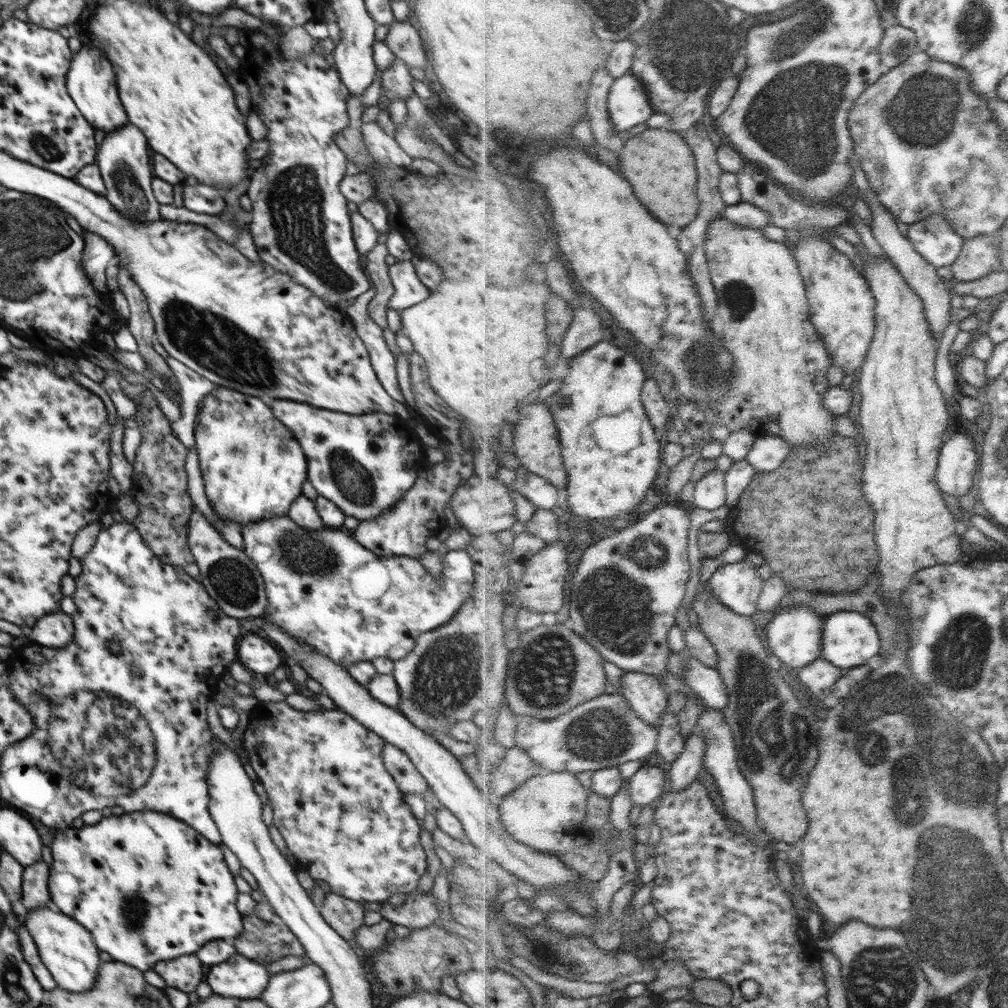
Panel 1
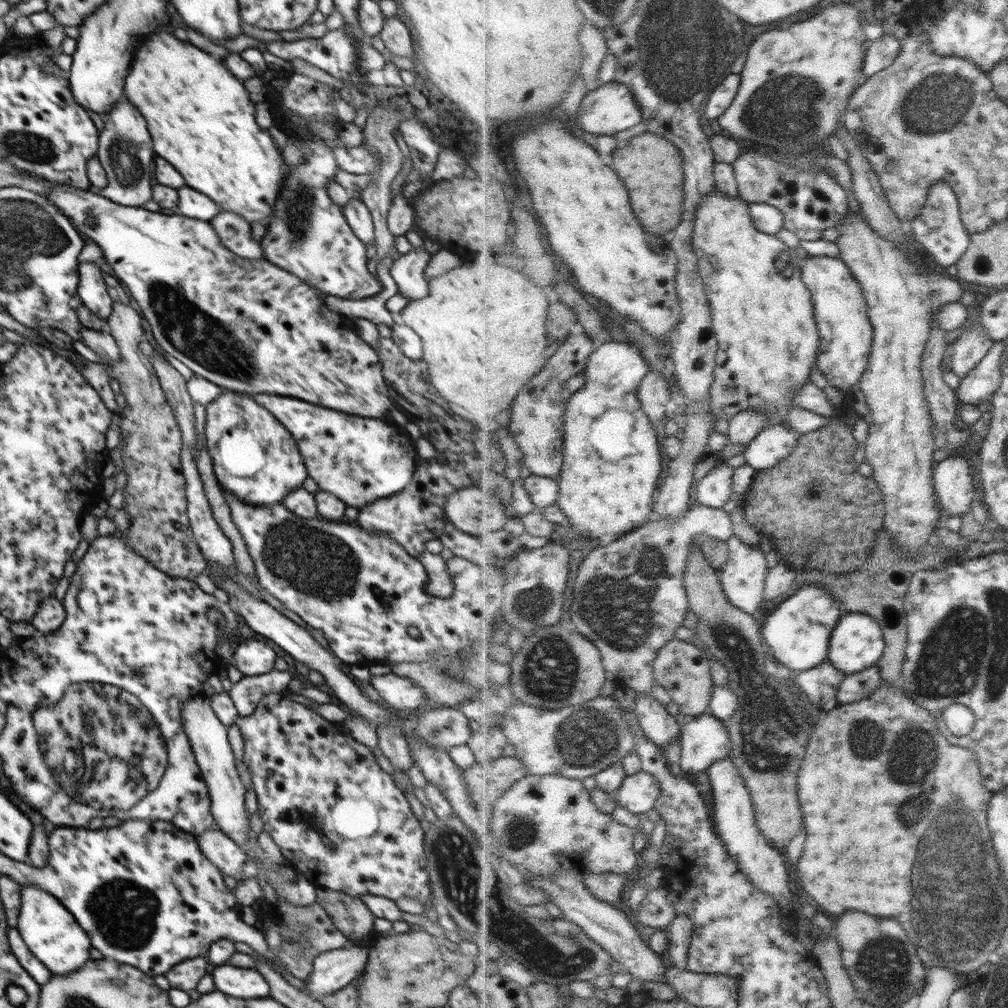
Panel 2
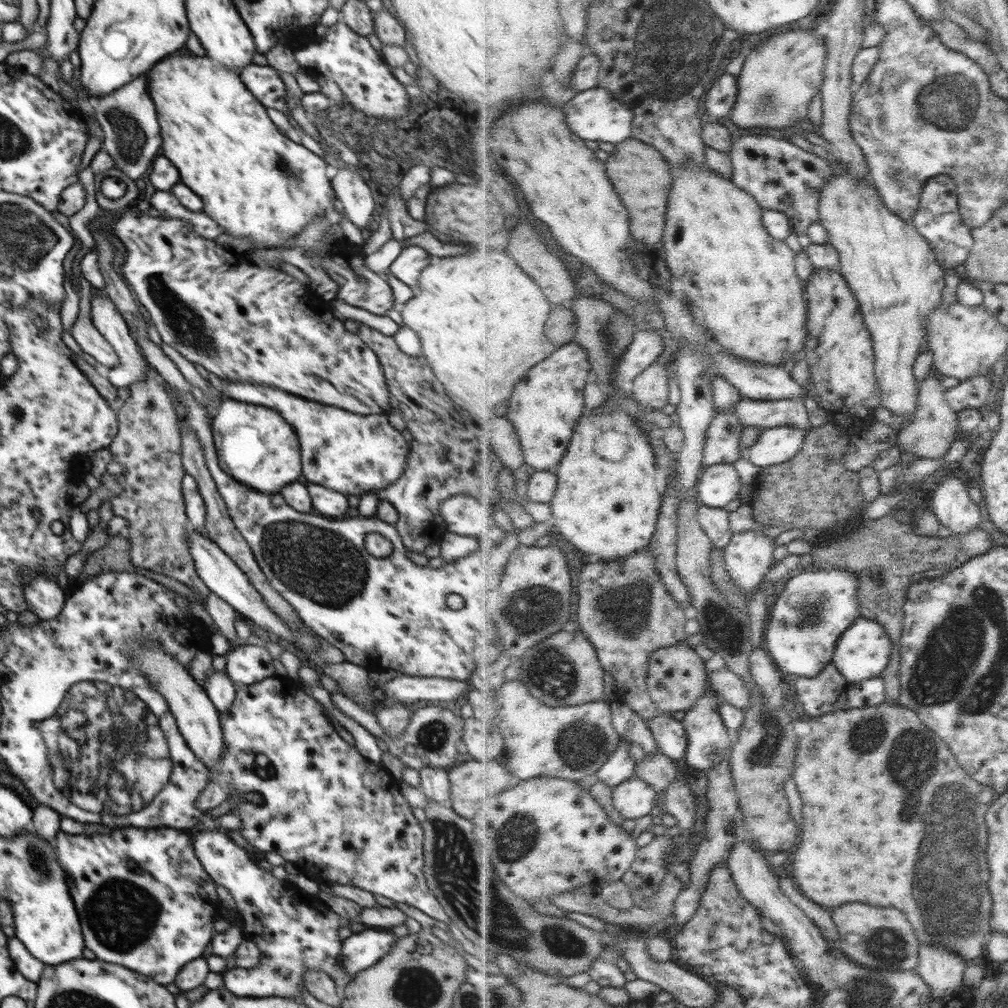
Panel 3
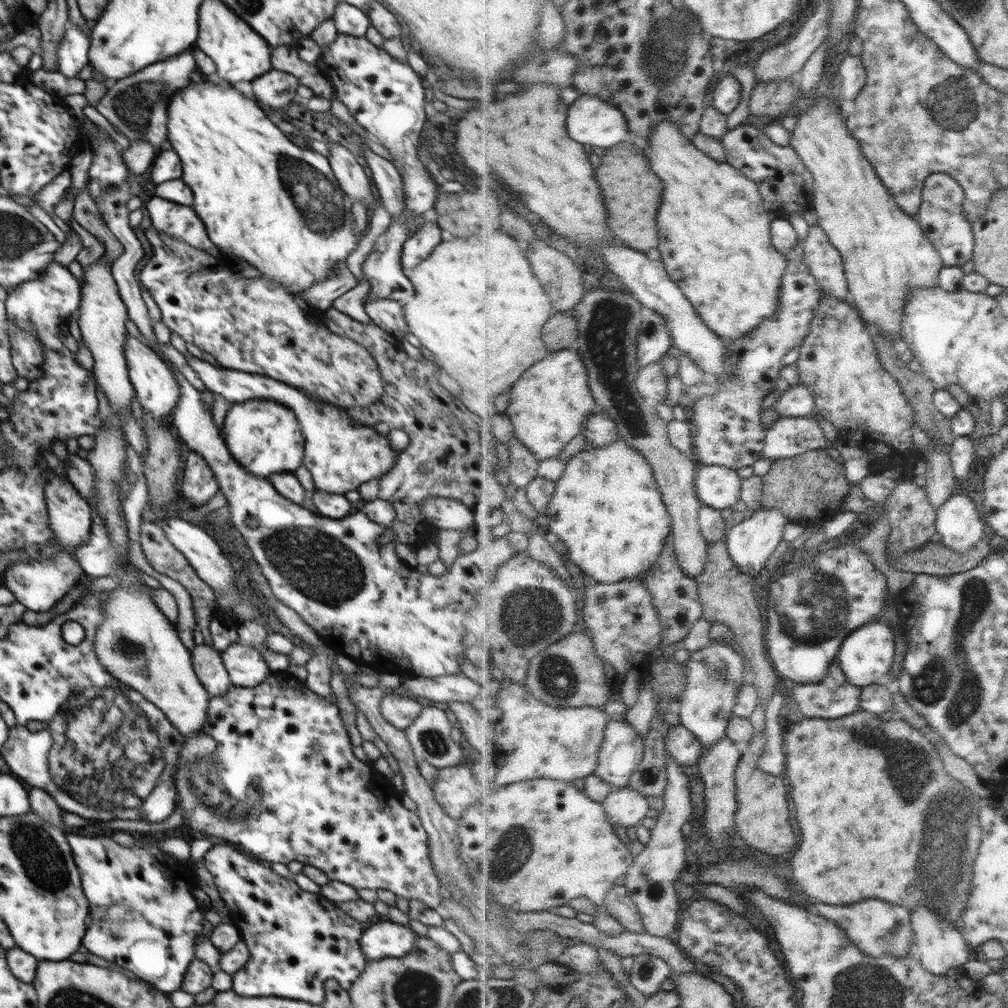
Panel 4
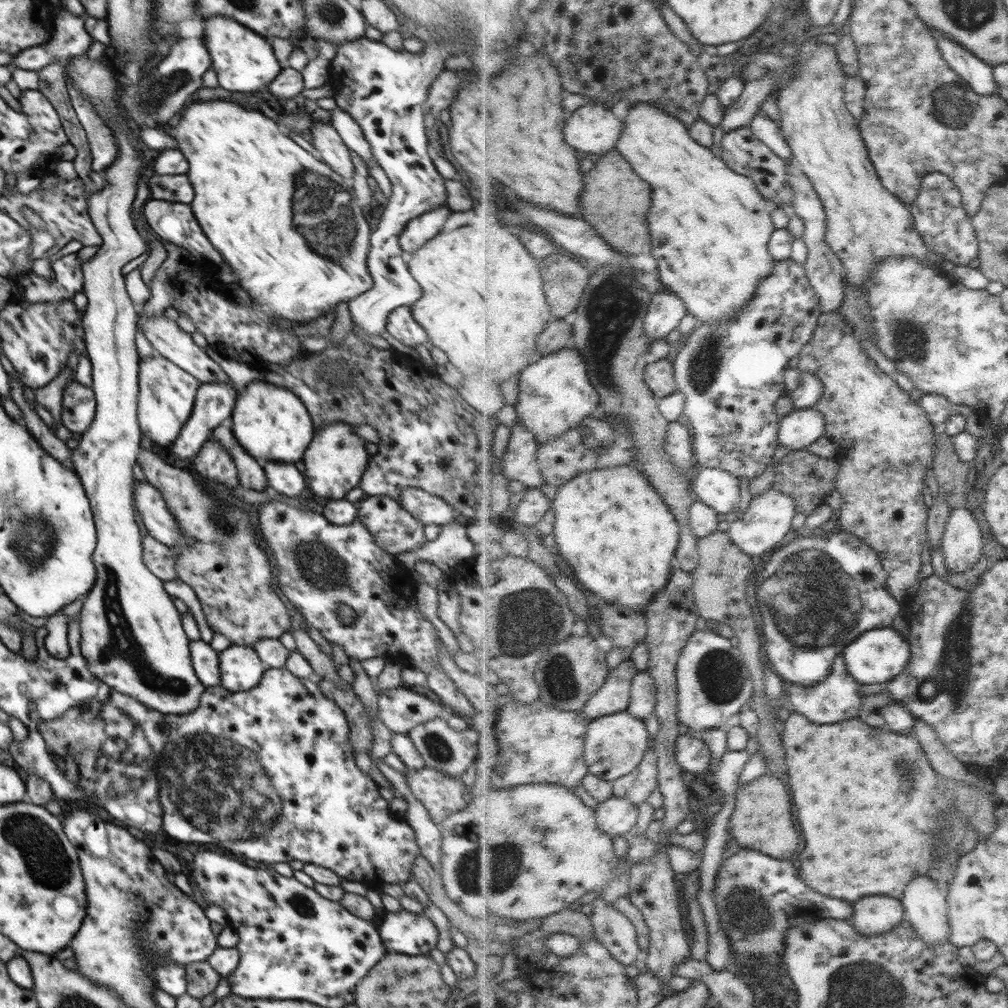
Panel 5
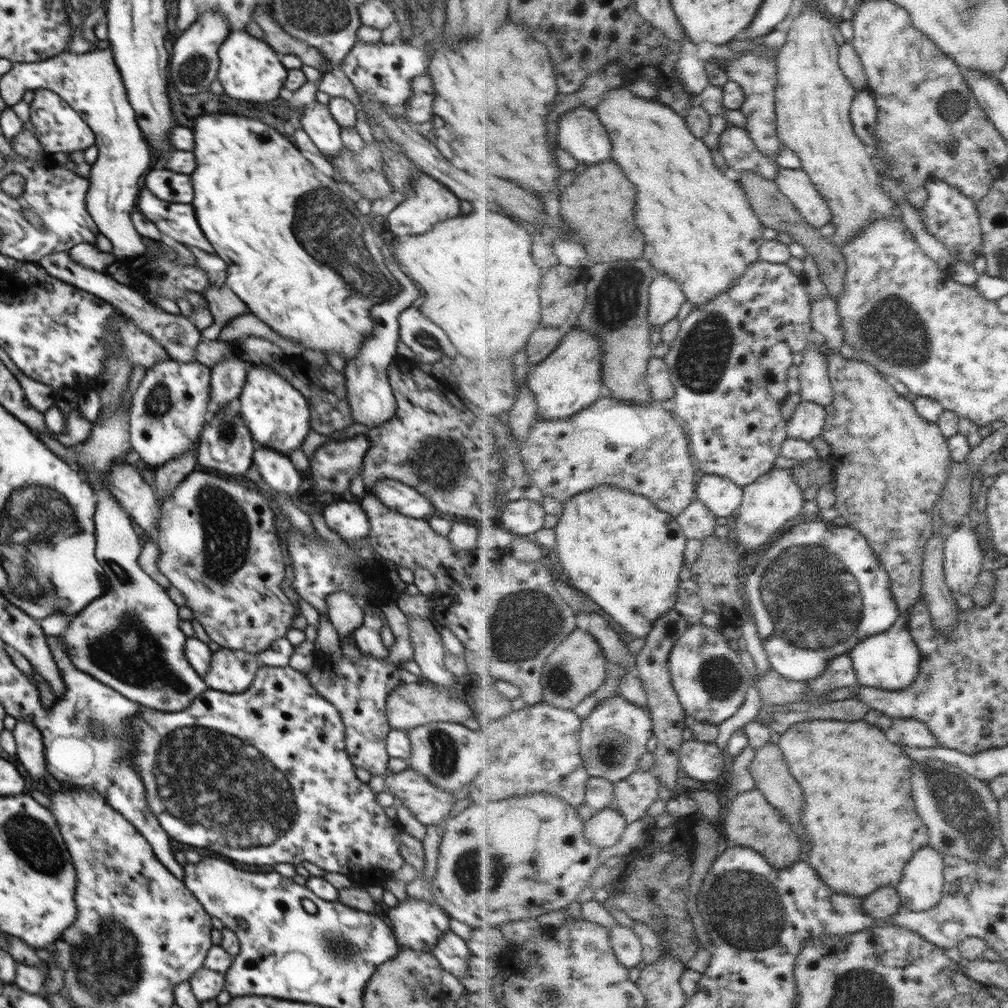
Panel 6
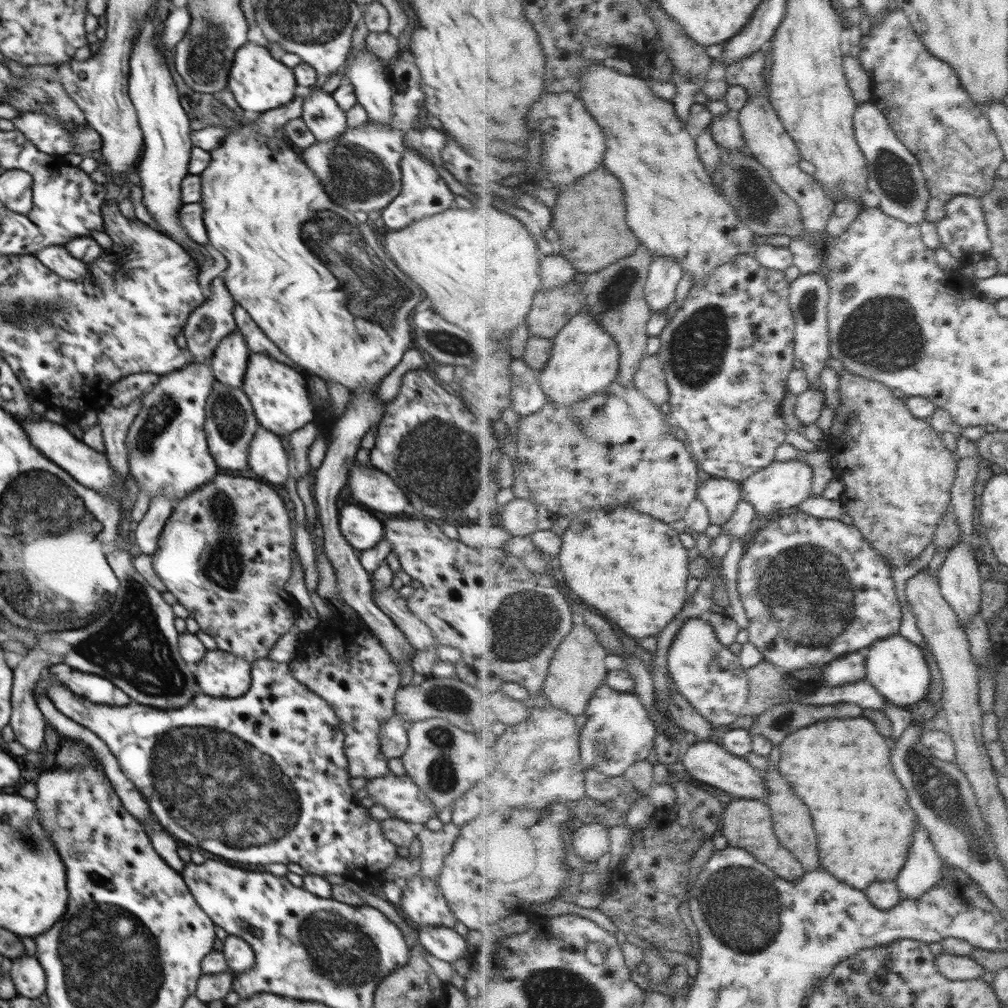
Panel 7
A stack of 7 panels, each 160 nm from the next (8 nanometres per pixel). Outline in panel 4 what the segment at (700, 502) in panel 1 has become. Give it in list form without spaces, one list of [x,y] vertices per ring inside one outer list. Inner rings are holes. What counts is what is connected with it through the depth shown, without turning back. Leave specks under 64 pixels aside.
[[[702,464],[697,489],[705,505],[719,510],[734,509],[738,502],[743,501],[743,479],[738,470],[729,466]]]

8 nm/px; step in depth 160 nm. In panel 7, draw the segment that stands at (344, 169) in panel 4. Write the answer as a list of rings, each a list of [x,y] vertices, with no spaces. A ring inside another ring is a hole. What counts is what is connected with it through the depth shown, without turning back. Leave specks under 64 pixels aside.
[[[323,87],[315,88],[303,100],[300,116],[318,141],[338,138],[347,127],[347,114]]]

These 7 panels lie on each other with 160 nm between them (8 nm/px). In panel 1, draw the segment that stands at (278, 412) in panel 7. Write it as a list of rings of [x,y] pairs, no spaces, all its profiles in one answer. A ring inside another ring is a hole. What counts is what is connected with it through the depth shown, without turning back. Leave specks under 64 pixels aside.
[[[218,387],[214,391],[211,391],[204,401],[200,404],[198,414],[196,415],[196,425],[194,425],[194,440],[195,448],[199,456],[200,470],[202,472],[202,478],[204,480],[204,489],[210,507],[215,510],[215,513],[221,519],[225,521],[235,522],[240,528],[251,522],[258,522],[266,520],[272,517],[287,516],[289,509],[292,506],[292,502],[295,502],[302,495],[302,484],[307,480],[307,458],[304,451],[292,432],[272,416],[272,410],[268,408],[265,402],[262,402],[260,398],[254,398],[254,396],[238,393],[234,390],[229,390],[225,387]]]

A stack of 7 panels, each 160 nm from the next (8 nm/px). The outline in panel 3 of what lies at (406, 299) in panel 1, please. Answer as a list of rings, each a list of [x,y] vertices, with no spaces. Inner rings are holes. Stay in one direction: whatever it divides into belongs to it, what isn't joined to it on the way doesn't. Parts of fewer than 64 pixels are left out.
[[[408,246],[402,249],[398,258],[389,266],[388,272],[408,285],[414,293],[419,289],[418,277],[431,263],[431,254],[421,246]]]

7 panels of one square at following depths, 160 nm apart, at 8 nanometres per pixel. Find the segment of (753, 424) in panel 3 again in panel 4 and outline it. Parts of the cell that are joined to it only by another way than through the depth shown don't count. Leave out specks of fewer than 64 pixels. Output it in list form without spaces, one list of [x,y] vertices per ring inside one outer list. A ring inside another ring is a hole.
[[[806,385],[791,386],[776,406],[782,417],[810,417],[817,412],[816,396]]]

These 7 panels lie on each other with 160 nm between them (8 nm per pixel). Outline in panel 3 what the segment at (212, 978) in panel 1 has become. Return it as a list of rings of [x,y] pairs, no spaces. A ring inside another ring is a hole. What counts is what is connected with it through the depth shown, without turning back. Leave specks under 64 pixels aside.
[[[223,830],[198,832],[198,835],[194,836],[193,848],[195,856],[198,857],[204,871],[214,879],[214,883],[228,888],[232,894],[237,914],[239,914],[243,938],[255,942],[262,954],[258,968],[250,970],[240,967],[226,972],[226,976],[224,976],[225,987],[232,994],[237,997],[266,998],[266,996],[274,996],[289,999],[291,996],[301,996],[301,992],[305,988],[304,980],[302,980],[304,973],[316,969],[328,974],[335,985],[346,986],[351,982],[350,976],[339,965],[339,954],[342,950],[343,940],[338,937],[338,928],[343,925],[344,919],[333,912],[327,902],[319,900],[319,895],[311,895],[299,889],[296,884],[280,881],[271,872],[254,864],[248,857],[248,852],[237,846],[230,838],[229,833]]]

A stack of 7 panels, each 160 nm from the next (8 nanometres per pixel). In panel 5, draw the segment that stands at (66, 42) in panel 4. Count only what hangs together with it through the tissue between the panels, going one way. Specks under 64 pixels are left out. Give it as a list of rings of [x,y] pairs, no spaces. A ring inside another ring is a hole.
[[[67,76],[66,86],[77,117],[87,134],[92,156],[91,170],[103,174],[120,156],[116,137],[113,136],[113,130],[97,115],[91,102],[71,84],[71,78]]]

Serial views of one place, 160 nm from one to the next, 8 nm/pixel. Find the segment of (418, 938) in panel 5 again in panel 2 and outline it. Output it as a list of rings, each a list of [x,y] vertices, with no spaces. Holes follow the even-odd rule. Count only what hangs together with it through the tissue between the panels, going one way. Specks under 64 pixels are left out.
[[[364,942],[357,945],[347,943],[344,947],[338,949],[316,953],[313,960],[312,973],[304,981],[304,984],[308,986],[308,990],[311,990],[311,992],[302,992],[318,1000],[322,995],[340,991],[341,988],[350,985],[350,982],[358,977],[358,973],[364,971],[371,947],[371,944],[370,946],[366,946]]]

